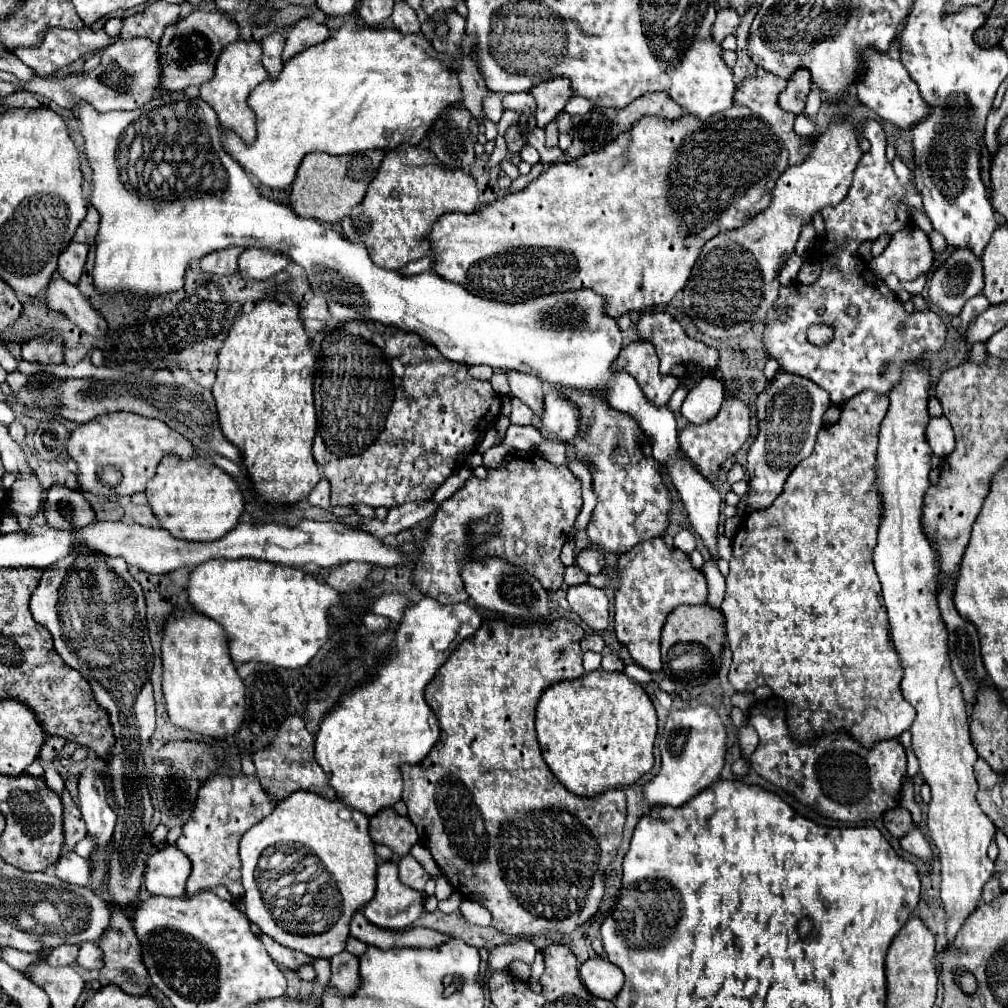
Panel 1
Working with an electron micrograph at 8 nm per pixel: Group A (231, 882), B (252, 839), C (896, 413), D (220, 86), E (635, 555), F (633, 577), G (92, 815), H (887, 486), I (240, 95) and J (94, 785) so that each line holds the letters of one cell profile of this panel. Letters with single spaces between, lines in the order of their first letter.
A
B
C H
D I
E F
G J

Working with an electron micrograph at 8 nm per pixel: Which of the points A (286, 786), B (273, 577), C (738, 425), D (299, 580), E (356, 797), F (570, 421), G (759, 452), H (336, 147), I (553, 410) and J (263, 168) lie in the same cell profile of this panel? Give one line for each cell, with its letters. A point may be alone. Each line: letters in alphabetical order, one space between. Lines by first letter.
A
B D
C
E
F I
G
H J

